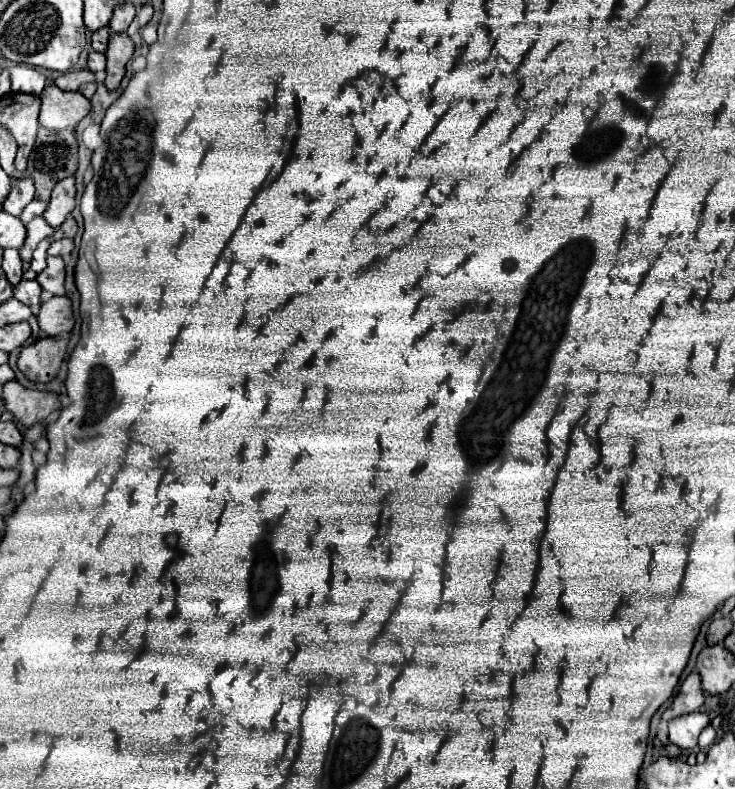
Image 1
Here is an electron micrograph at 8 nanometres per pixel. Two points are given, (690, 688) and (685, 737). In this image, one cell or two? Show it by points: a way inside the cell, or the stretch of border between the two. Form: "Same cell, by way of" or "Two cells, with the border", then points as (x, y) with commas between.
Two cells, with the border (665, 723), (667, 721), (673, 720), (674, 718), (683, 716), (684, 714), (691, 714), (692, 712), (702, 710)

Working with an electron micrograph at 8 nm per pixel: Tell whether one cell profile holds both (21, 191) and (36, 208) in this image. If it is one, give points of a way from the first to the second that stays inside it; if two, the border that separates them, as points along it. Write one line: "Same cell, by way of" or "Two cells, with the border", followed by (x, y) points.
Two cells, with the border (20, 219), (24, 208), (35, 199)

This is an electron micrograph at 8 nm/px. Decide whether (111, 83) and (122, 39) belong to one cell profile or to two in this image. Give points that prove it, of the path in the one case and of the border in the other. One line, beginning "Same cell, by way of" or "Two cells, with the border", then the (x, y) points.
Same cell, by way of (118, 77)

